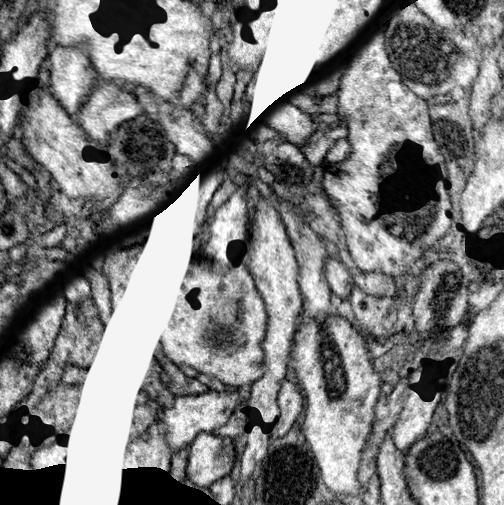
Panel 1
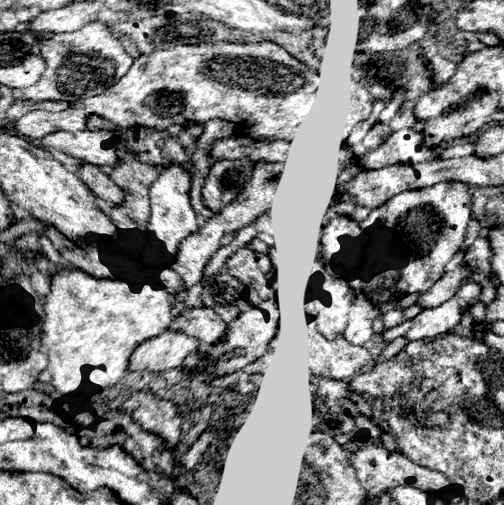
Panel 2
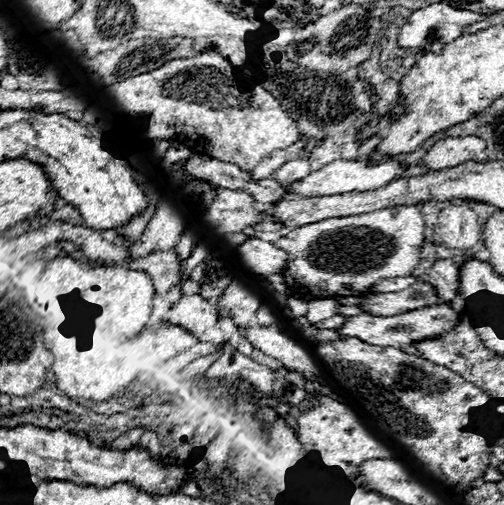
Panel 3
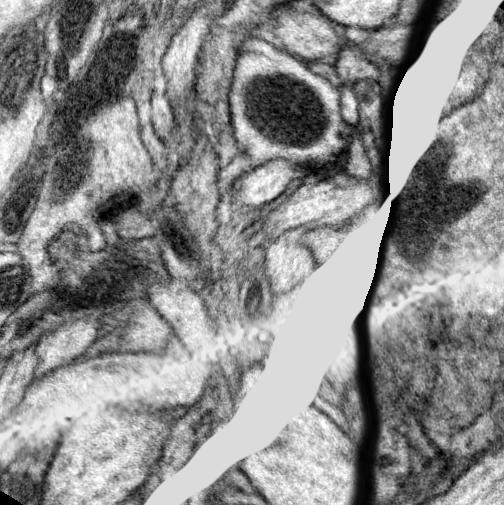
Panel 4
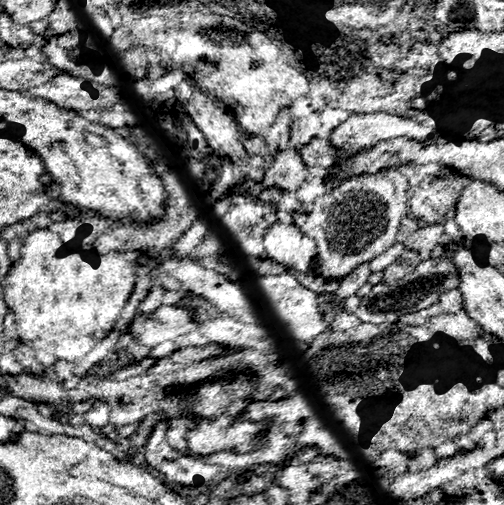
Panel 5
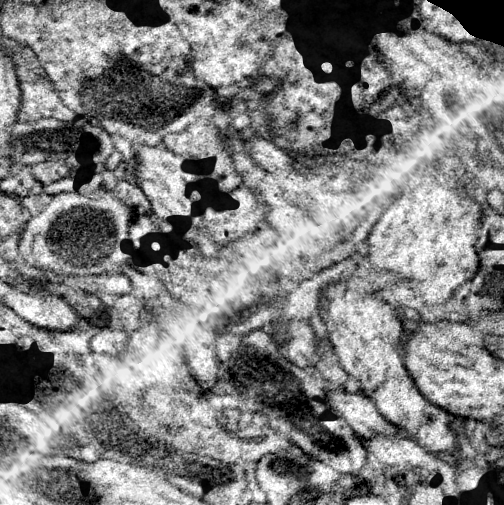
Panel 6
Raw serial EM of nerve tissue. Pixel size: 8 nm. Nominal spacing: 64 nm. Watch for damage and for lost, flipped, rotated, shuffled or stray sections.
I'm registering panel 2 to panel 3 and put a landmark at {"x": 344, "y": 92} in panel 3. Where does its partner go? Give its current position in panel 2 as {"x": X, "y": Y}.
{"x": 406, "y": 67}

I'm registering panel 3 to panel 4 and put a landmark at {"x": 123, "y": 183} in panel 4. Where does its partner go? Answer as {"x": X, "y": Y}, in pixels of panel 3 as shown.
{"x": 218, "y": 144}

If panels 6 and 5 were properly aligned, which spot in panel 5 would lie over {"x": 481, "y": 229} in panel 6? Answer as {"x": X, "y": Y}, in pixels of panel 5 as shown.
{"x": 13, "y": 333}

